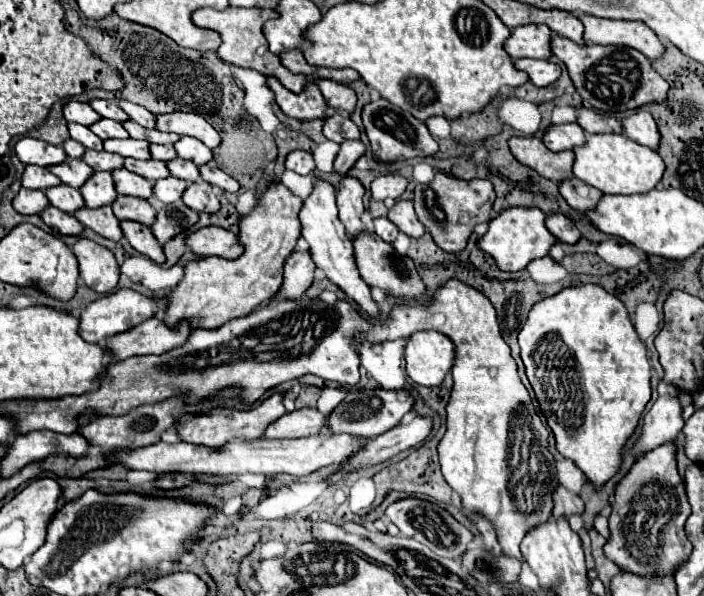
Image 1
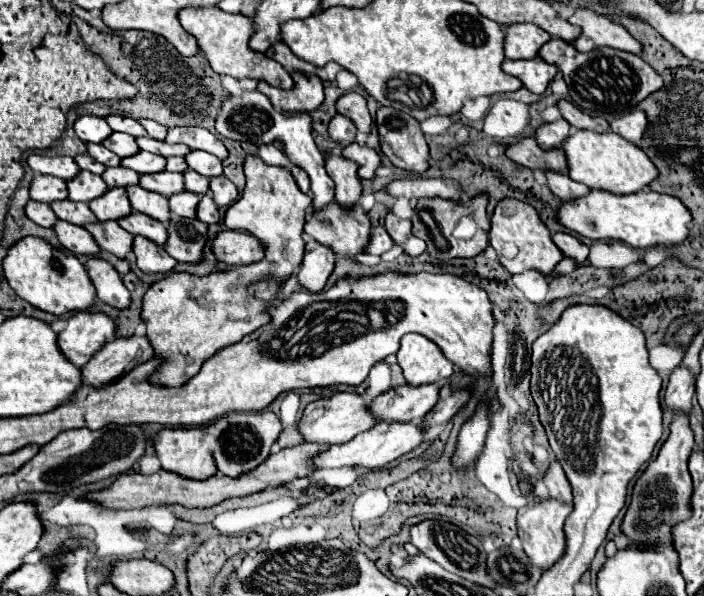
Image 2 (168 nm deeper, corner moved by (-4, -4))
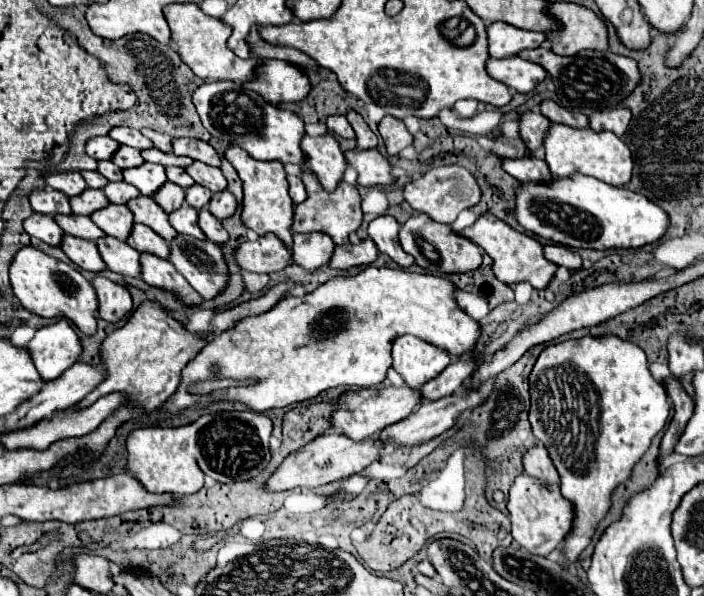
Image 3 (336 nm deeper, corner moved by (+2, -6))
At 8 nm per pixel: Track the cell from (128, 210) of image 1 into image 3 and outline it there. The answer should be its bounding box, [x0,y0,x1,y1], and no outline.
[126,224,170,258]

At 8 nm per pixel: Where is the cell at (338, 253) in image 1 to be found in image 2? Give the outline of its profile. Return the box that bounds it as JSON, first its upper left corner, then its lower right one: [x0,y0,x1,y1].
[216,90,334,208]

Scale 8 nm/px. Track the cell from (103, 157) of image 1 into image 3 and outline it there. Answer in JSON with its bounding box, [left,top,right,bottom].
[104,180,140,204]

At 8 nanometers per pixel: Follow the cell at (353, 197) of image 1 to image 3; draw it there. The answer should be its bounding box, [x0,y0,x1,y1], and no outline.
[302,136,348,192]

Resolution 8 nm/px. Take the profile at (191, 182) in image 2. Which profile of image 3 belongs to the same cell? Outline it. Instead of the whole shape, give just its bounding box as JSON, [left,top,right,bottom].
[186,184,212,210]

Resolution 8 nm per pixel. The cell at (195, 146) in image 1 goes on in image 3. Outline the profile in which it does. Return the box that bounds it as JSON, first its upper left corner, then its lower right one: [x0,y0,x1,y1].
[186,160,226,192]

